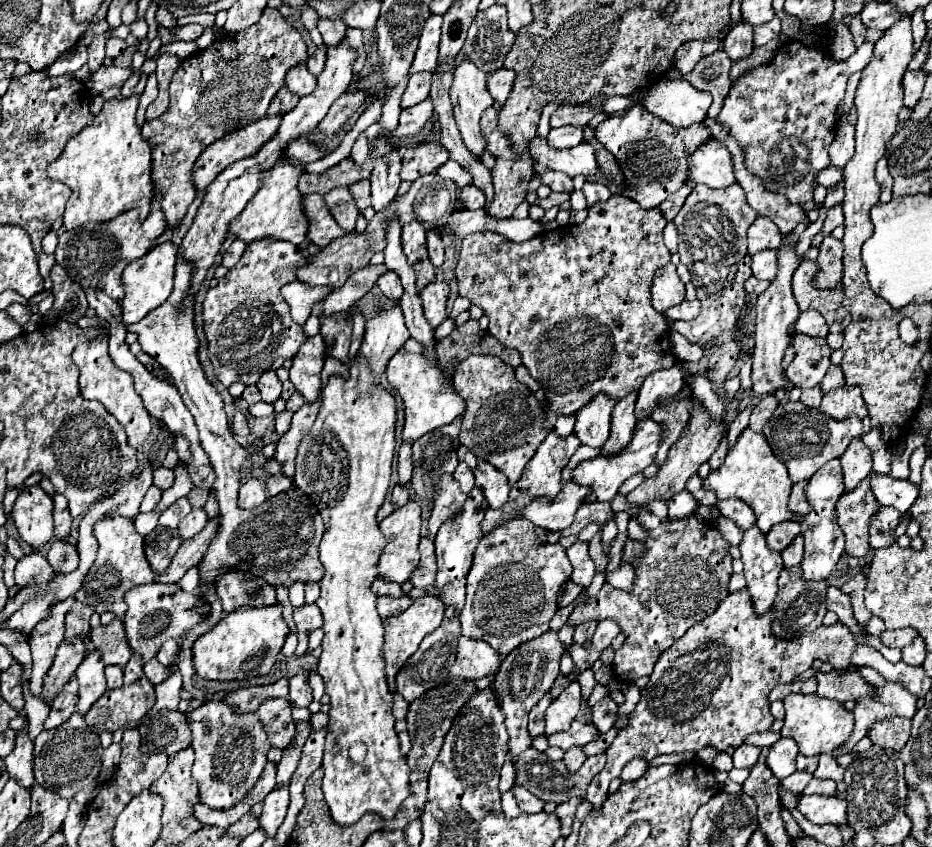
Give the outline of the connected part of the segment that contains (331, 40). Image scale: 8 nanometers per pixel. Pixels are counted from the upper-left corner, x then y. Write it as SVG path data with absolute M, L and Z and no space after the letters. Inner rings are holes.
M321 20L317 28L319 28L325 44L327 44L329 48L333 48L335 44L339 46L339 44L343 42L343 38L345 38L345 28L347 28L347 26L345 26L341 20Z

